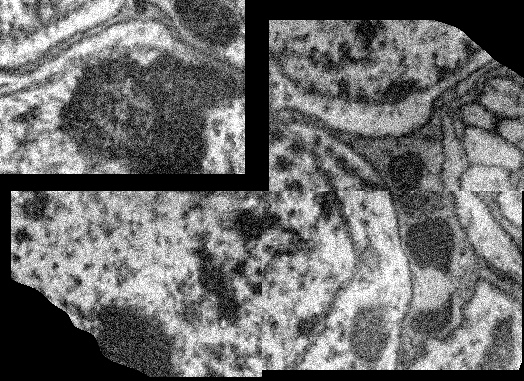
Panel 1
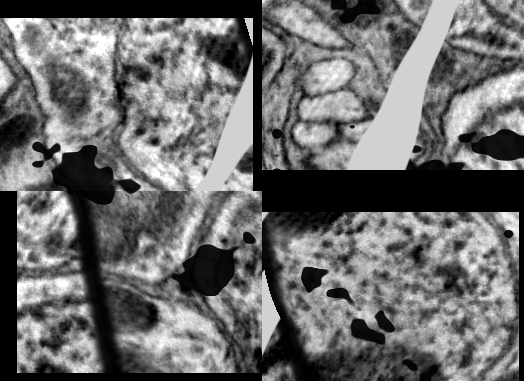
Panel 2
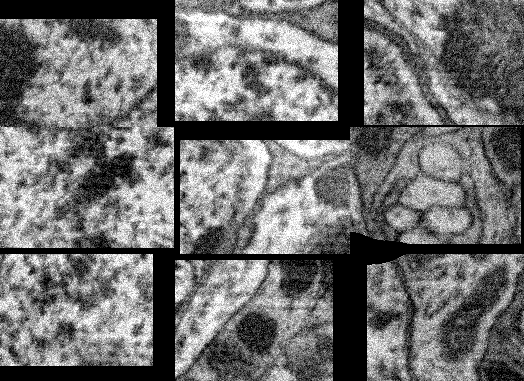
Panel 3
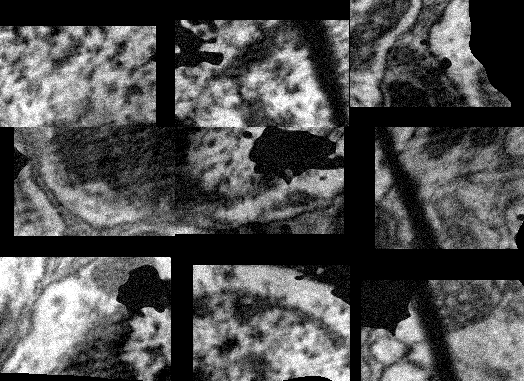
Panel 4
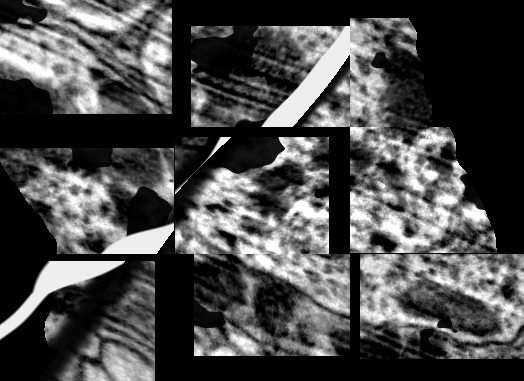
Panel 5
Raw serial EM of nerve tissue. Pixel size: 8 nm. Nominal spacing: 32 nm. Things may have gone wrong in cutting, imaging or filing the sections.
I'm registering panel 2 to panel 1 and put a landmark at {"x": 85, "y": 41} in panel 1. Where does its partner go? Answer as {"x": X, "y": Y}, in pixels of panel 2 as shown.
{"x": 198, "y": 228}

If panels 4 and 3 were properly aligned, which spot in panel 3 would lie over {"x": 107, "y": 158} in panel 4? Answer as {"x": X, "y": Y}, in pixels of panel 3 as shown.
{"x": 493, "y": 75}

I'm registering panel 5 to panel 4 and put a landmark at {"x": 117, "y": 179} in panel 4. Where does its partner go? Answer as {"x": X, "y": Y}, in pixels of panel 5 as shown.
{"x": 210, "y": 108}

